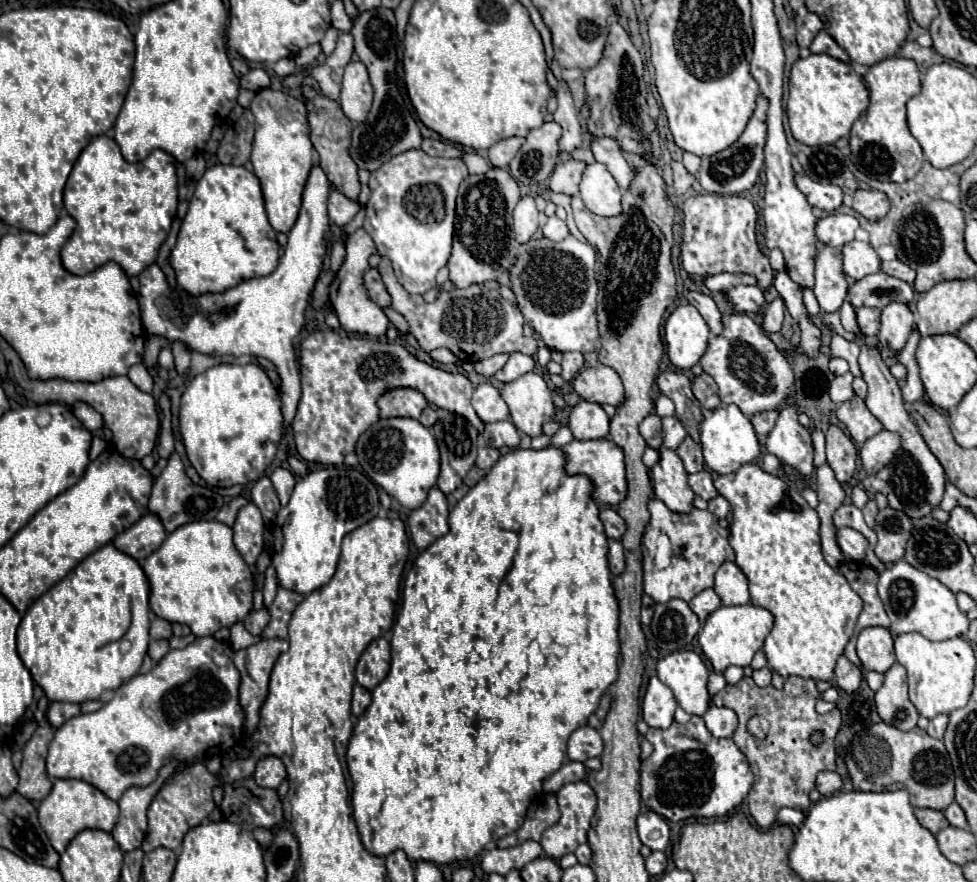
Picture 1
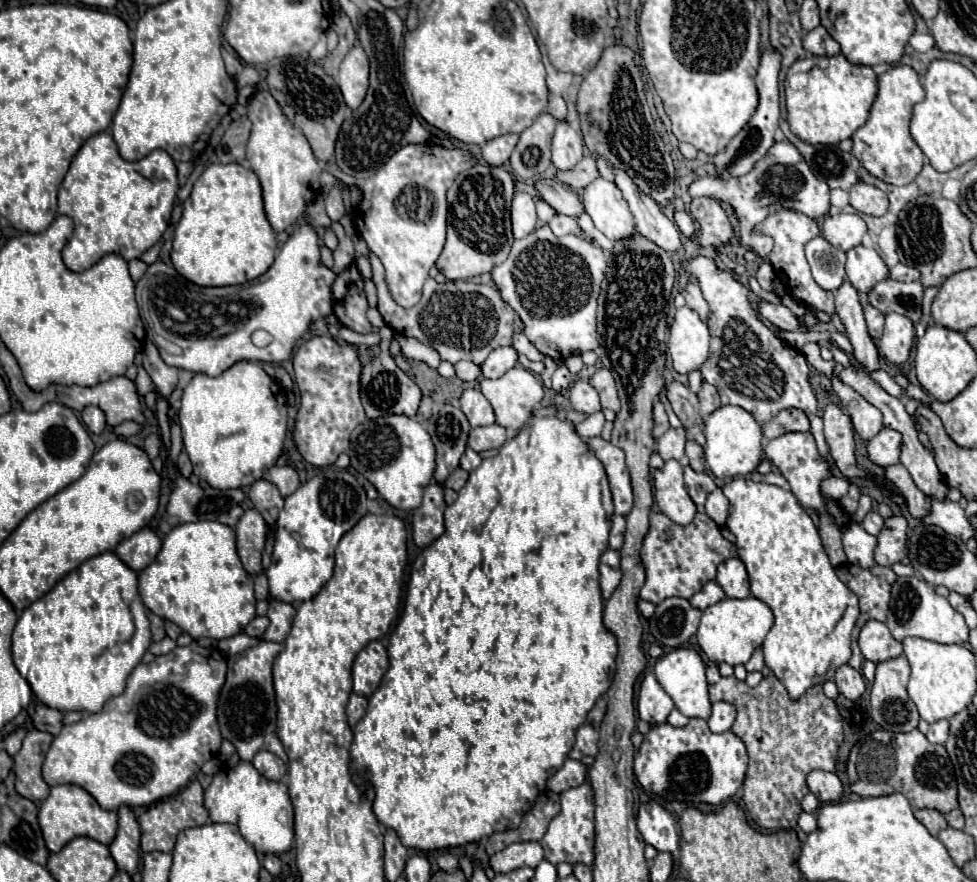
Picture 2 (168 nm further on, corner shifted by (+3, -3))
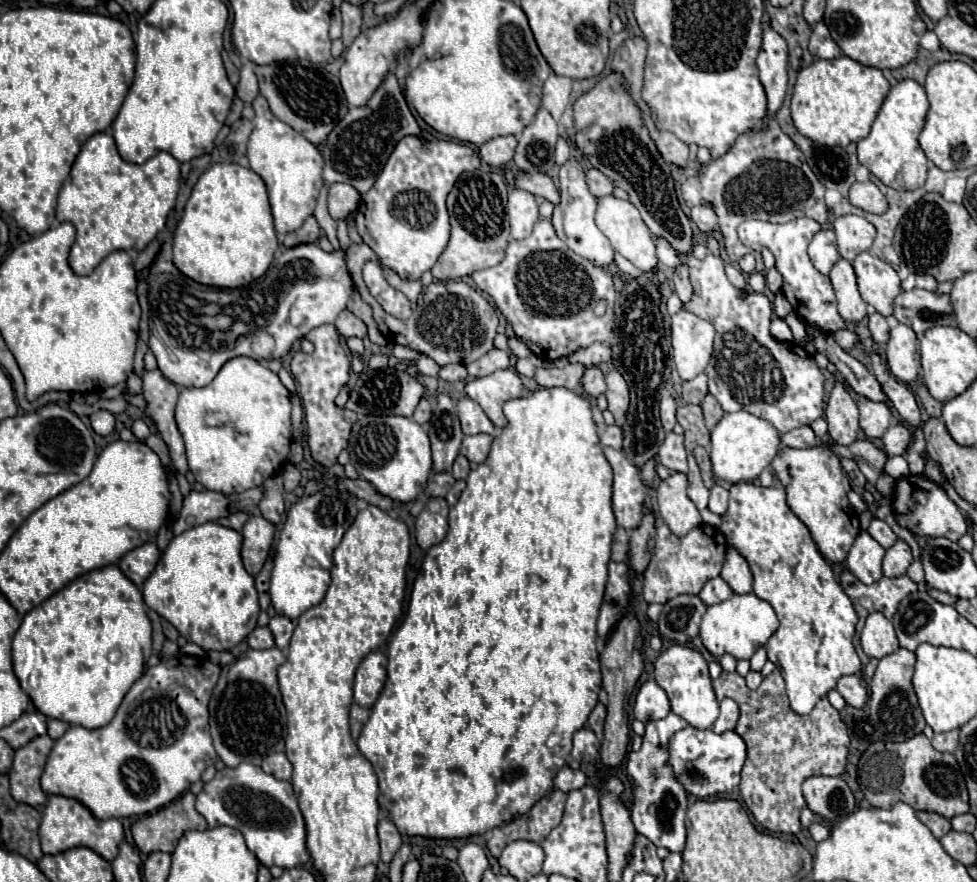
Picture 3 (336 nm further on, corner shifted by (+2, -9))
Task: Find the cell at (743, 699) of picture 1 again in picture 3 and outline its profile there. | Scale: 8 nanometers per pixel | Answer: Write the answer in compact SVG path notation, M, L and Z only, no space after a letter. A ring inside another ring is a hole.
M780 670L766 676L758 690L748 690L744 678L736 672L722 672L712 686L718 700L732 698L740 706L736 734L748 746L748 758L742 768L740 782L740 796L744 804L762 828L778 834L794 834L804 846L808 846L800 824L800 810L806 806L800 786L806 778L816 774L840 776L844 772L850 738L838 710L824 696L810 714L796 714L788 704Z

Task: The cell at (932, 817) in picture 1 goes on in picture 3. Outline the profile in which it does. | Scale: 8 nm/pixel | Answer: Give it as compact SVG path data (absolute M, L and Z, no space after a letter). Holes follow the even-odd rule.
M916 812L916 816L918 816L918 820L920 820L922 824L926 824L926 826L930 828L930 832L932 832L936 838L942 838L946 832L952 830L950 820L944 818L944 816L940 816L940 814L934 814L934 812Z

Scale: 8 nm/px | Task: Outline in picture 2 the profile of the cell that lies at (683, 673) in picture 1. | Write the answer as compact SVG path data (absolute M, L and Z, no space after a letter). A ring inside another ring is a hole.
M675 648L655 664L655 676L665 692L673 698L675 708L685 714L687 718L703 718L711 716L711 702L707 694L707 678L705 678L705 664L697 650L693 648Z

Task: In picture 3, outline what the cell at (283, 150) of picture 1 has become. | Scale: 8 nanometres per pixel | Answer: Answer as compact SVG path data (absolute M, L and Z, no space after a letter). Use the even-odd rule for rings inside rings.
M264 96L252 102L256 112L252 124L254 130L248 142L250 168L264 180L268 188L268 198L272 206L274 228L278 234L294 232L304 224L304 220L314 212L318 192L322 188L322 166L324 160L314 144L310 144L302 134L292 130L288 124L280 122L268 108Z

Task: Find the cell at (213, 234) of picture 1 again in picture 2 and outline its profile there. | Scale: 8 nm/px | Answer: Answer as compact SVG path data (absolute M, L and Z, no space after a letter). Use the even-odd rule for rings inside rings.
M235 162L209 164L193 184L189 198L183 202L183 214L175 228L173 250L171 250L171 262L175 270L199 286L245 284L247 280L265 274L265 270L273 264L275 250L277 250L277 240L263 210L261 184L257 174Z

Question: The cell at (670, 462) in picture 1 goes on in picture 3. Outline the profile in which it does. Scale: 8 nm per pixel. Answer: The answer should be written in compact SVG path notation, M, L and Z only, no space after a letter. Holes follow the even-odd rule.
M674 472L670 478L660 480L656 488L658 512L676 536L686 536L692 528L702 524L700 512L686 496L686 474Z

